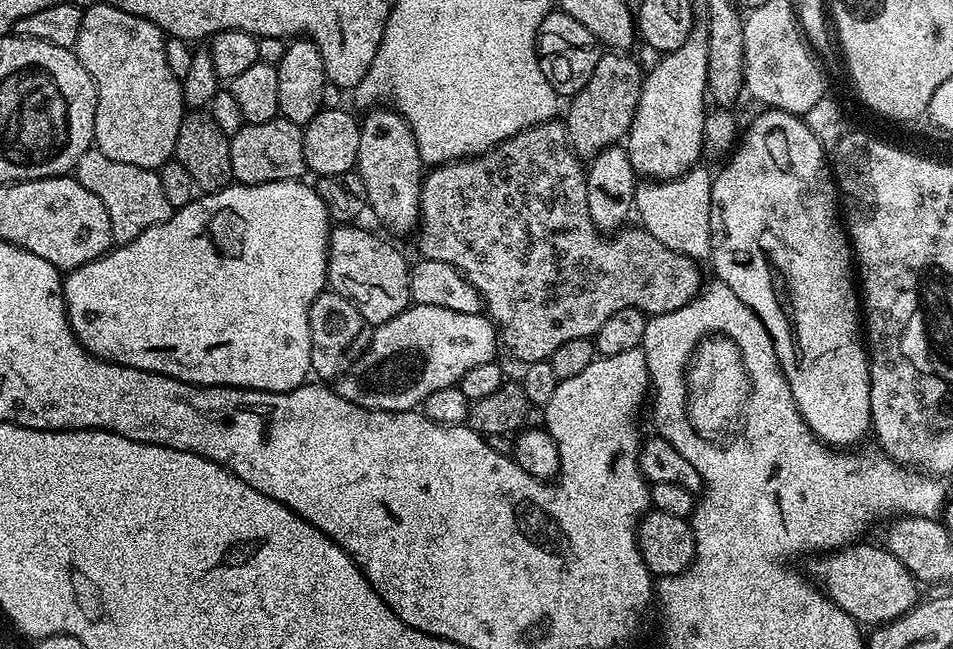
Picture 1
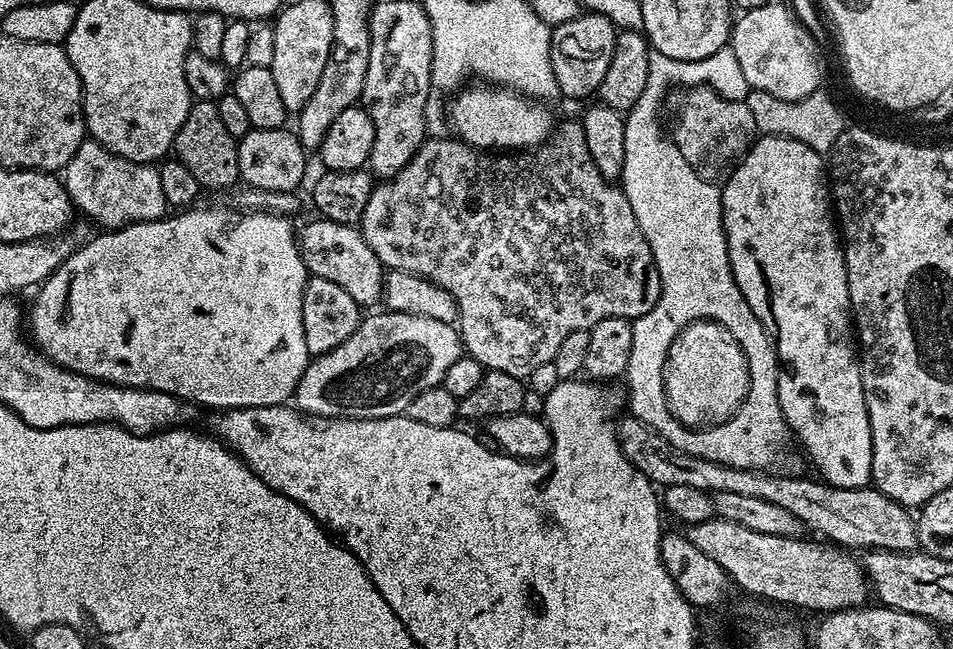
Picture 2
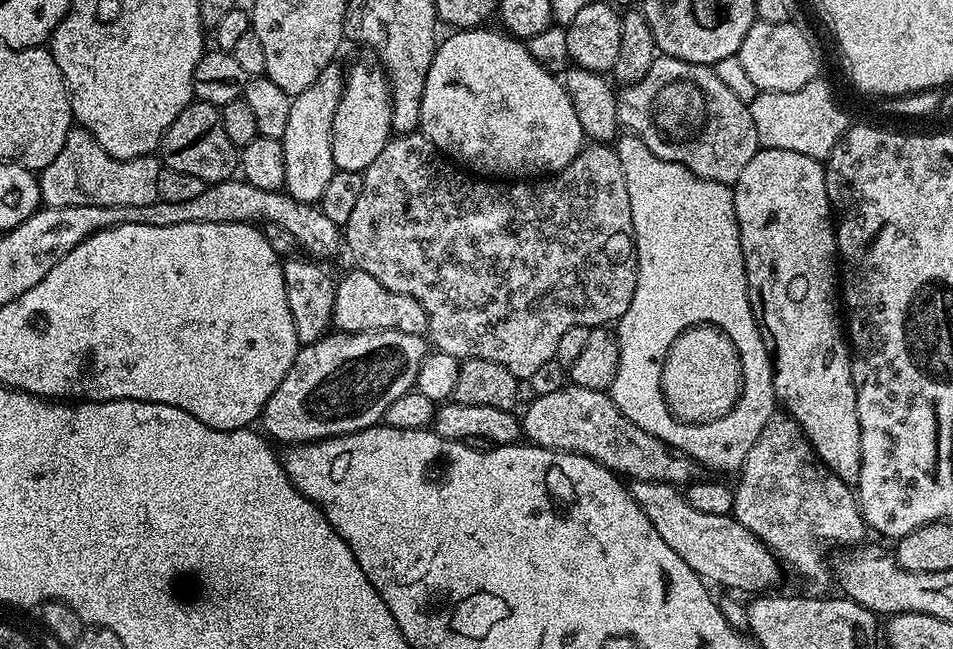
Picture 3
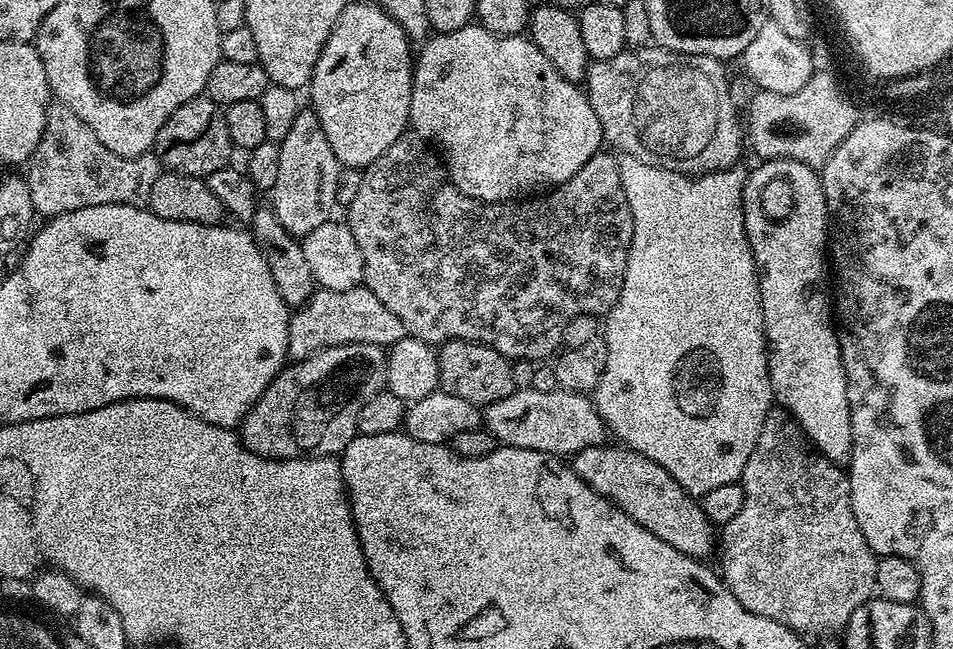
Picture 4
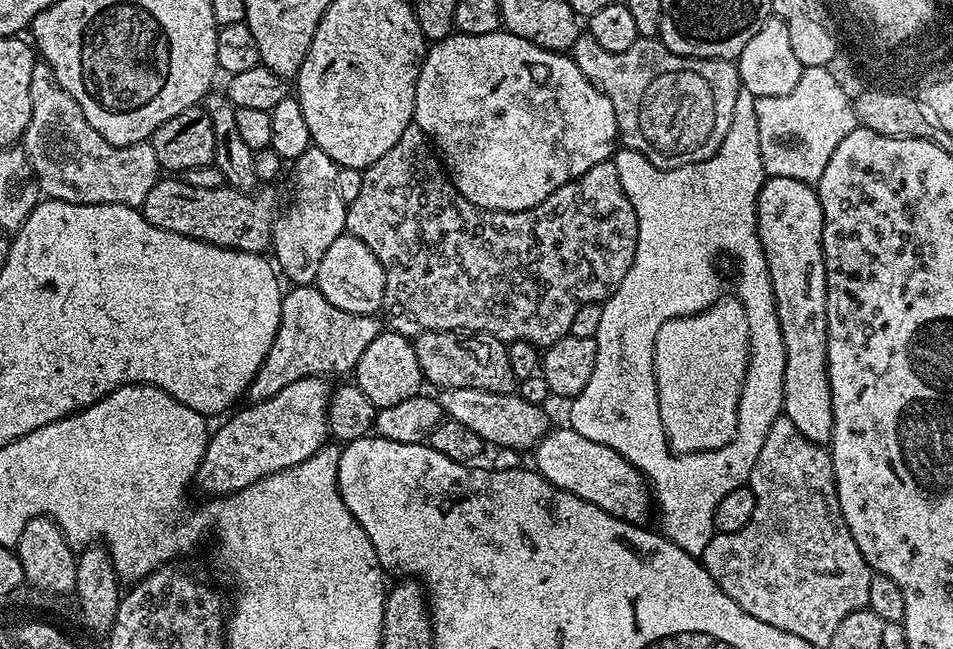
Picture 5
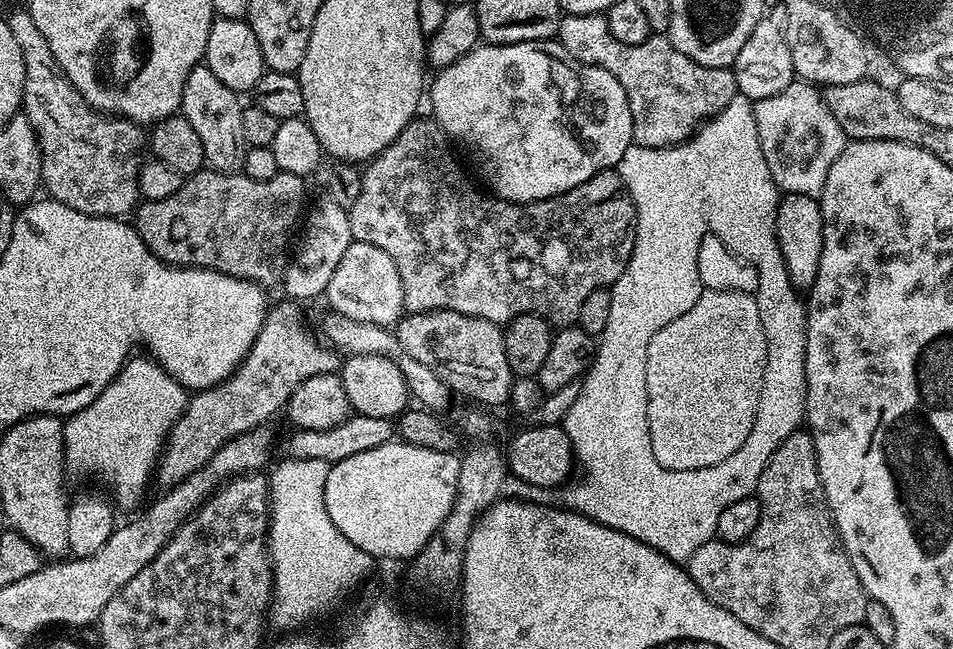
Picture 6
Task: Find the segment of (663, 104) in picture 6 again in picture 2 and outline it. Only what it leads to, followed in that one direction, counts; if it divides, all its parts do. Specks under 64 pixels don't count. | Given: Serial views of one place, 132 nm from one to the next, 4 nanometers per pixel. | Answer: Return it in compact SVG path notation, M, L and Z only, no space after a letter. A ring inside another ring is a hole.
M689 87L683 94L684 101L676 116L676 129L670 132L670 138L678 150L682 150L682 158L690 162L703 180L719 181L743 160L757 139L754 118L747 103L728 101L710 87Z

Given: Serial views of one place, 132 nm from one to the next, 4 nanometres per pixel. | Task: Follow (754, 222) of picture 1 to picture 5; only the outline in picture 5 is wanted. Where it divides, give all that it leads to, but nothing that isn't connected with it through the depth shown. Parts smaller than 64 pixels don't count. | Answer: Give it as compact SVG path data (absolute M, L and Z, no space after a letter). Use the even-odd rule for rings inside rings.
M767 177L758 194L756 225L774 286L778 326L782 326L782 340L786 342L783 415L788 416L810 442L828 446L832 442L834 410L826 354L824 215L819 191L806 182L798 182L798 178Z

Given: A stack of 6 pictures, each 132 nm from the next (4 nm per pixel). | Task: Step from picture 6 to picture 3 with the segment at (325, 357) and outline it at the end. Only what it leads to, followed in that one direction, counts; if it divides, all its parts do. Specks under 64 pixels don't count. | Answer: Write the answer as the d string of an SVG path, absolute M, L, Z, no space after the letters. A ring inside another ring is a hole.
M351 270L344 277L339 277L334 300L333 325L342 332L381 332L382 330L398 330L402 334L424 336L428 331L428 315L426 310L413 296L398 294L394 290L386 290L378 278L370 278L370 274L359 270Z

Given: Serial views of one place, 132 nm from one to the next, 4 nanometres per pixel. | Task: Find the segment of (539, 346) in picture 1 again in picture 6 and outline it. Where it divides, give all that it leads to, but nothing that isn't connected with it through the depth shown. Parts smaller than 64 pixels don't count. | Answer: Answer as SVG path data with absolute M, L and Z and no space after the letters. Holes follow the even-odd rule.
M427 119L411 120L406 126L406 130L402 130L402 134L398 134L398 138L394 138L394 142L390 146L386 146L384 152L378 153L377 156L367 161L360 178L362 190L358 194L358 202L354 202L354 206L348 209L352 239L378 246L382 250L386 250L386 254L390 254L390 258L394 258L394 266L398 266L398 274L402 278L405 313L432 312L435 308L445 308L446 310L454 310L458 314L486 318L490 322L506 326L515 316L529 312L535 316L543 316L553 326L575 325L576 315L582 306L582 301L588 295L594 294L594 290L611 289L612 284L622 274L622 270L626 270L626 266L630 262L630 254L634 250L636 207L632 201L632 195L628 193L622 182L619 171L609 170L594 174L594 178L582 182L582 186L574 186L574 190L549 200L535 200L532 204L511 204L509 200L500 200L479 187L476 189L468 181L468 176L460 169L459 162L450 153L444 152L447 150L448 144L450 145L450 138L435 119Z

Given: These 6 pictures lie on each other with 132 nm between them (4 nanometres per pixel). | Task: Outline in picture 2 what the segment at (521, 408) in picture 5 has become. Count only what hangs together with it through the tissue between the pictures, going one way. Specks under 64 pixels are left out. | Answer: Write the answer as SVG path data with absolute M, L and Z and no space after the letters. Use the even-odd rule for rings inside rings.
M635 418L621 419L618 424L618 435L620 445L634 462L642 474L657 486L669 488L670 486L695 486L697 490L706 490L713 494L725 492L726 494L743 494L746 498L766 498L766 502L774 502L774 506L782 506L790 510L809 529L817 528L825 541L839 546L845 550L860 548L859 550L890 550L891 552L914 552L917 551L918 541L916 538L916 520L913 513L905 508L903 504L886 498L874 486L866 488L836 488L832 484L825 484L819 479L798 480L792 476L771 476L773 473L768 470L757 470L754 468L735 468L718 462L710 462L708 458L698 458L694 454L686 454L678 450L678 446L670 446L662 434L658 434L650 426L646 426L641 420Z

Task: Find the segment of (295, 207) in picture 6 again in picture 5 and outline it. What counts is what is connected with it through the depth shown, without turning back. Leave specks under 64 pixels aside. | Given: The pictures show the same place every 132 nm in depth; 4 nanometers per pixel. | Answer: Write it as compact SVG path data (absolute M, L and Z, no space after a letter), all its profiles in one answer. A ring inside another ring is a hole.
M161 178L157 180L154 190L150 190L146 215L154 226L186 238L201 240L219 248L264 254L272 243L272 226L278 215L276 192L272 188L275 187L261 187L255 193L255 200L252 194L238 188L225 186L202 190L202 186L190 186L182 178Z

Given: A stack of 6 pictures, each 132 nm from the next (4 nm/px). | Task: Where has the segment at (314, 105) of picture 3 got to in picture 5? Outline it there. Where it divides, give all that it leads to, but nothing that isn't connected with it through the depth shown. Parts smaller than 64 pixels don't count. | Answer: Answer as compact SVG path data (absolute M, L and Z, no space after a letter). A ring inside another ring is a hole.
M307 148L297 158L291 161L292 173L288 176L288 205L279 209L278 215L272 226L271 255L274 257L275 267L279 275L289 285L308 286L313 283L318 274L318 262L322 262L322 254L326 254L330 242L334 238L345 235L347 207L342 202L342 194L338 194L338 166L321 148Z

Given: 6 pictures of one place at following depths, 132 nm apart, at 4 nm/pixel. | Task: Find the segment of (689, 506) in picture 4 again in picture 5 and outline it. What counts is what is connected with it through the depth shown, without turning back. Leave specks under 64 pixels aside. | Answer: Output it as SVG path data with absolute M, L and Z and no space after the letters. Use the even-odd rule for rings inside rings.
M571 426L553 427L544 435L534 449L536 455L535 471L539 472L546 482L550 482L558 490L566 490L619 520L641 526L649 522L648 515L654 512L654 497L650 485L618 450L610 450L602 442L590 442L590 438L582 438Z

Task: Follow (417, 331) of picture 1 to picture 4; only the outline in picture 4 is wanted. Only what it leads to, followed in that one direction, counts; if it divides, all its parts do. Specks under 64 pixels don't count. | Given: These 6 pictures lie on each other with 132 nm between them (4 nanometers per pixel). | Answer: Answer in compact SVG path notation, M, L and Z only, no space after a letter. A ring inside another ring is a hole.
M343 344L342 346L330 346L329 348L324 348L321 352L312 353L305 360L297 360L289 363L280 369L280 372L270 382L270 386L266 386L262 398L258 398L256 405L240 421L238 425L240 441L251 452L259 456L265 456L268 460L296 460L300 456L339 457L343 453L346 445L358 435L356 423L358 422L358 413L362 411L362 406L366 406L366 402L370 402L370 398L374 398L374 394L385 391L387 365L388 353L385 349L379 348L377 344Z

